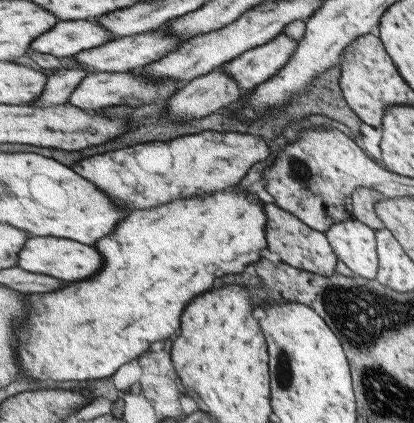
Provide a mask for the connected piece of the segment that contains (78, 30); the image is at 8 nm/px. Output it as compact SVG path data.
M96 19L61 20L48 33L35 39L30 48L57 58L67 58L103 46L114 39L112 32L96 22Z

